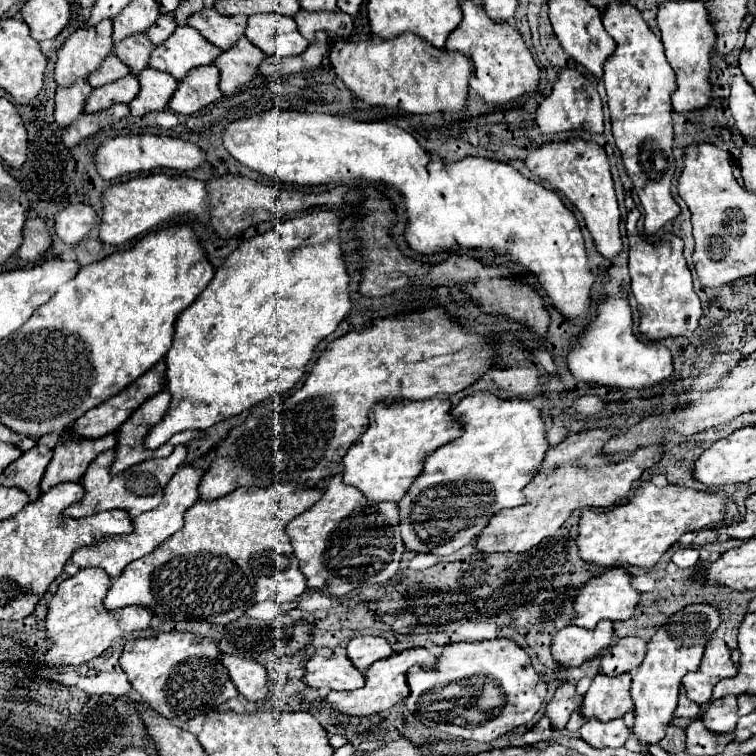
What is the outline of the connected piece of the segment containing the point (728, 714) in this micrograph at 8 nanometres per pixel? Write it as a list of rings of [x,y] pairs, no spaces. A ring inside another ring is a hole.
[[[726,695],[708,705],[702,723],[714,733],[732,733],[738,723],[738,703],[736,695]]]

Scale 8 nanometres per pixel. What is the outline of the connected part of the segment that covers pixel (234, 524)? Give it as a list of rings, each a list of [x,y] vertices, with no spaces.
[[[274,483],[270,487],[238,487],[232,493],[214,499],[198,499],[184,513],[184,527],[168,537],[154,553],[132,561],[122,575],[112,583],[104,607],[120,609],[128,605],[150,607],[160,617],[170,619],[202,619],[208,623],[232,623],[242,617],[254,603],[274,599],[278,605],[300,597],[306,591],[306,577],[298,569],[298,559],[294,557],[286,525],[310,509],[320,497],[322,489],[304,487],[298,483]]]

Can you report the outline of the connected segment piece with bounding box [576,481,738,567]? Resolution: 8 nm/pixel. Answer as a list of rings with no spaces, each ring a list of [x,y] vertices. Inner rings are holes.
[[[642,481],[640,487],[636,489],[634,497],[624,503],[616,505],[608,511],[592,511],[584,509],[578,521],[578,537],[576,545],[580,551],[580,557],[588,563],[604,565],[604,567],[618,567],[618,565],[636,565],[636,567],[654,567],[658,559],[688,531],[702,529],[710,523],[720,523],[720,521],[730,521],[738,515],[738,507],[732,499],[718,495],[718,493],[702,493],[694,491],[688,487],[676,487],[676,485],[666,485],[666,487],[656,487],[650,481]]]

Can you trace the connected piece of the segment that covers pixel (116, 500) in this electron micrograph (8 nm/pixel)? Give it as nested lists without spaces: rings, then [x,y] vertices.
[[[178,445],[174,449],[174,453],[166,459],[150,459],[150,461],[142,461],[118,475],[112,475],[110,473],[110,465],[108,465],[108,451],[98,455],[86,475],[82,477],[82,483],[86,487],[86,493],[82,497],[82,501],[70,505],[64,513],[66,517],[88,517],[88,515],[94,515],[94,513],[100,513],[100,511],[108,511],[108,509],[128,509],[128,513],[132,517],[144,513],[144,511],[150,511],[154,507],[160,505],[162,501],[162,491],[164,487],[168,485],[168,481],[172,479],[172,475],[178,471],[178,467],[184,463],[188,451],[184,445]]]

